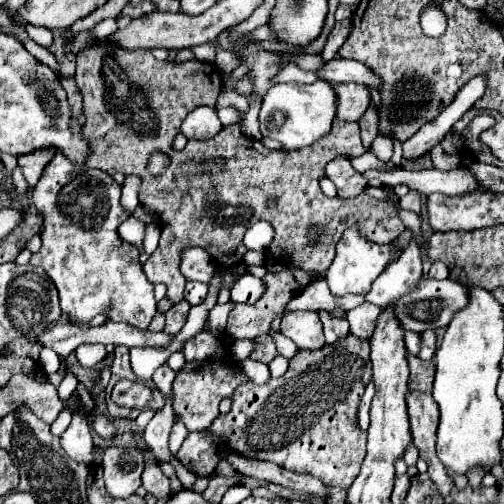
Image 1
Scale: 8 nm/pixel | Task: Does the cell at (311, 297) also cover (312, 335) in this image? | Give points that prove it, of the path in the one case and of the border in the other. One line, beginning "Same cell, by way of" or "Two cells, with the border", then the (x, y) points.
Two cells, with the border (279, 333), (282, 318), (284, 318), (285, 315), (288, 315), (289, 313), (298, 310), (313, 310), (314, 312), (319, 313)

